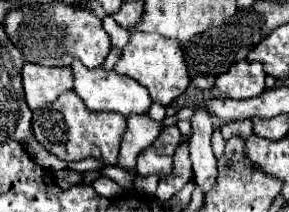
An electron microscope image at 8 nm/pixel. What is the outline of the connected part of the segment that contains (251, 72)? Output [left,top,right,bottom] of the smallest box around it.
[215,60,265,98]

